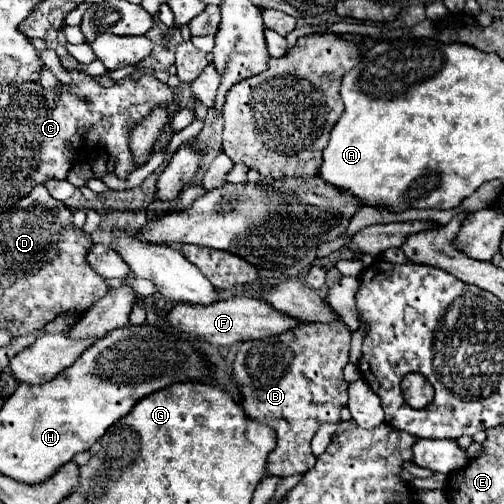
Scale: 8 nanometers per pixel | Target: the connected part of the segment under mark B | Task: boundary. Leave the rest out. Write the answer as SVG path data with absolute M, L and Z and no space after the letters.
M338 320L331 324L301 323L293 330L271 336L269 344L257 344L257 340L241 344L233 374L243 394L243 410L249 418L277 432L277 448L267 458L265 476L305 474L313 468L311 438L321 424L339 424L339 410L347 404L343 368L349 362L351 336L351 330Z

